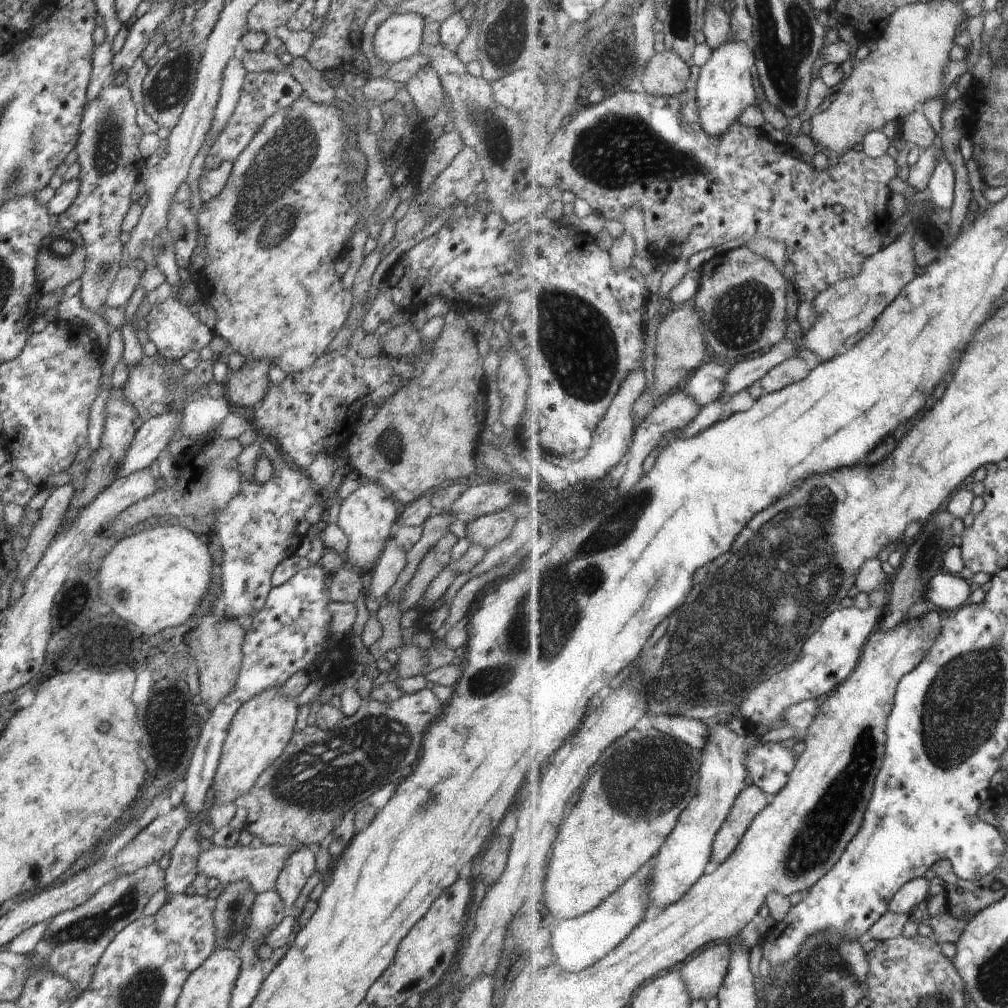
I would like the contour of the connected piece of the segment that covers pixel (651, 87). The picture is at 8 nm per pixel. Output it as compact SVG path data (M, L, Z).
M670 49L654 56L640 76L645 90L656 97L681 95L689 89L691 78L691 66Z

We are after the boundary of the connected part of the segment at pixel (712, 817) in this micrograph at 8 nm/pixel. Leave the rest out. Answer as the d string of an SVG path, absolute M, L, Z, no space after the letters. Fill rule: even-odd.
M726 724L709 726L711 738L703 752L701 786L697 798L690 803L678 823L677 830L669 836L656 856L657 869L653 877L651 905L666 908L678 902L701 878L713 868L714 843L726 820L729 819L738 797L748 786L747 760L752 744L750 735L738 735Z

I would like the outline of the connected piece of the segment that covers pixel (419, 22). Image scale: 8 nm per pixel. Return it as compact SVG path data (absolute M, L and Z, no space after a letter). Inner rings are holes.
M411 12L396 13L381 22L372 46L382 63L394 64L413 57L423 44L427 19Z

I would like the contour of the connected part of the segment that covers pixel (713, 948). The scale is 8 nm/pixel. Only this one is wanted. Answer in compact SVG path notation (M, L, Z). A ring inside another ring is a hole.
M715 943L688 960L681 970L688 981L693 1000L710 1000L719 996L733 960L731 943Z

